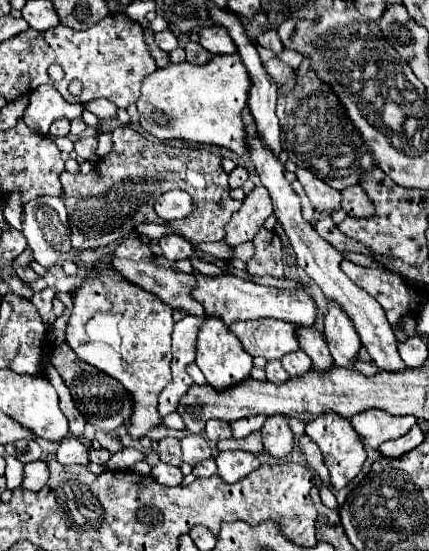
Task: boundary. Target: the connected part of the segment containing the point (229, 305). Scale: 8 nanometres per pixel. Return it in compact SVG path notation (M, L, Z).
M201 273L195 275L195 287L191 289L191 295L203 305L205 313L217 315L223 319L225 325L231 325L237 319L263 319L263 317L273 317L273 319L283 319L289 323L297 325L313 325L315 323L315 313L317 305L315 301L303 291L303 289L277 289L277 287L263 287L251 281L243 281L235 275L219 275L219 277L207 277Z

